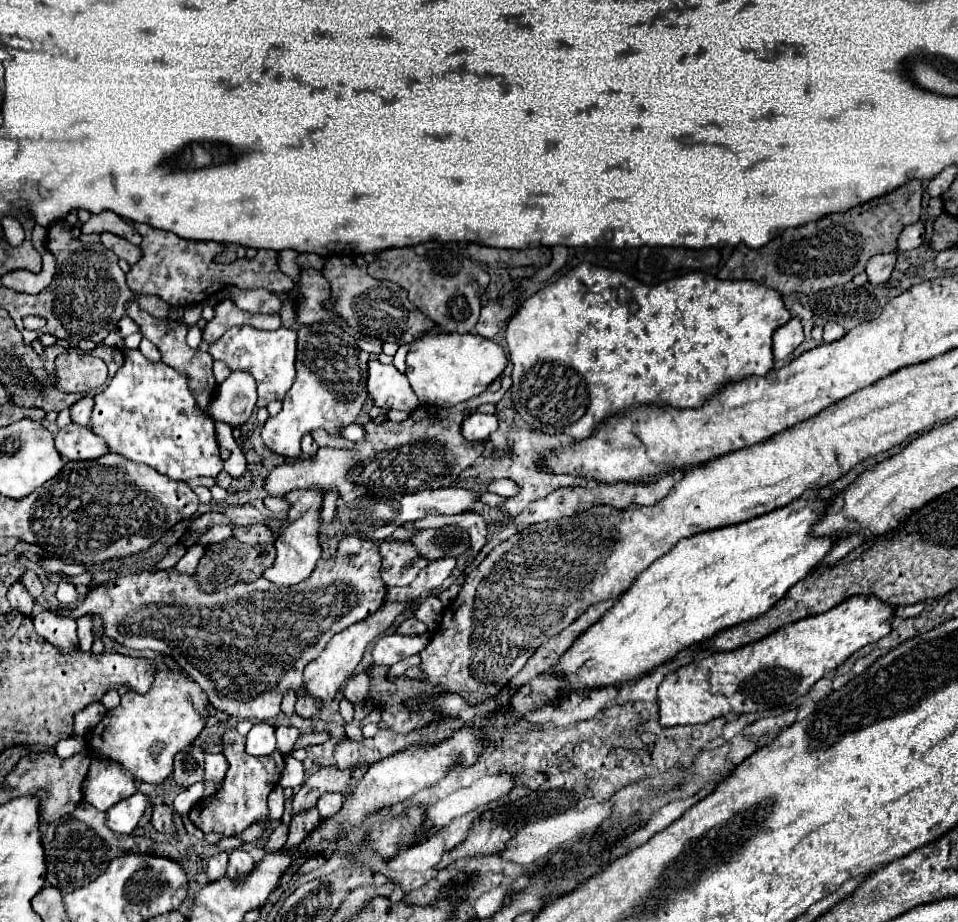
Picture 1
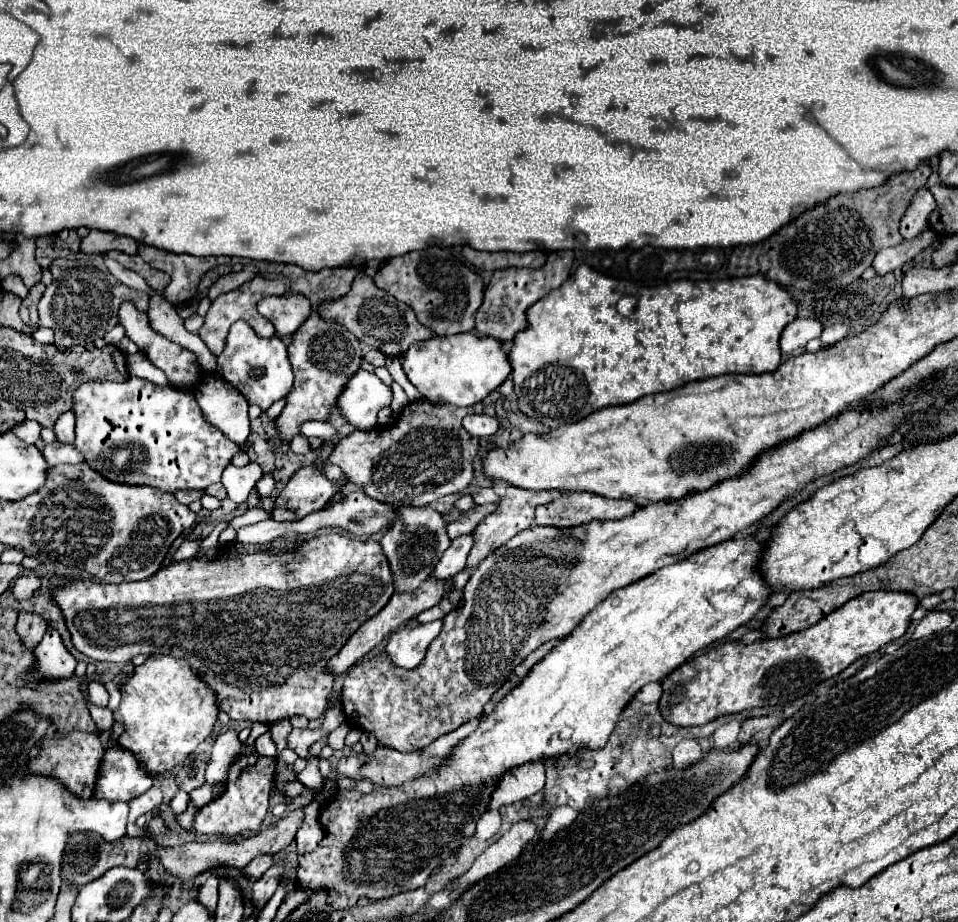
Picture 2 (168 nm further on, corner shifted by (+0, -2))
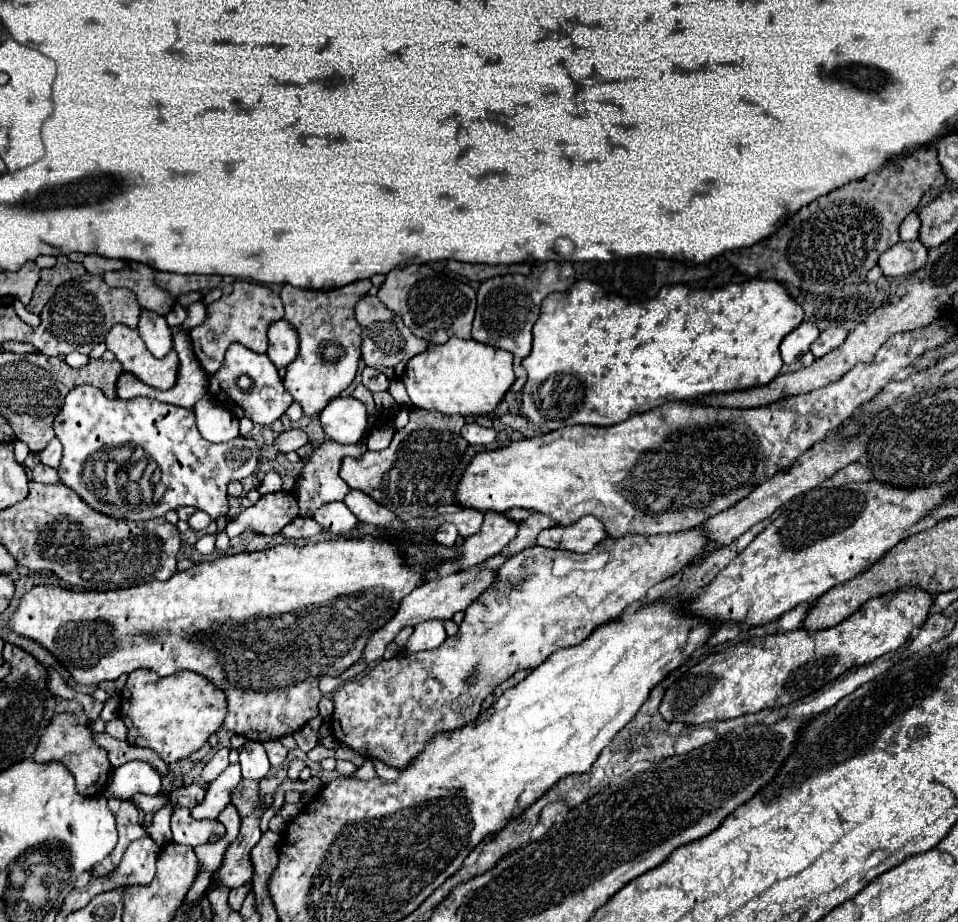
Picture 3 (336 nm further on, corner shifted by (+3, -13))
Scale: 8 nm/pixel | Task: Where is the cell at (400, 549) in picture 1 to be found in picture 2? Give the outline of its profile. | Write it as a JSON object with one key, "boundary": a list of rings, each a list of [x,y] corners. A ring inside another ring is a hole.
{"boundary":[[[399,506],[397,510],[401,512],[401,520],[397,520],[397,524],[393,524],[393,528],[389,528],[383,534],[381,546],[383,546],[383,554],[389,560],[391,572],[393,572],[395,590],[411,592],[411,590],[419,588],[419,584],[425,582],[429,578],[429,574],[433,572],[433,552],[435,552],[435,564],[437,564],[437,560],[449,548],[451,540],[447,536],[445,522],[437,510],[433,510],[429,506],[423,506],[423,508]]]}

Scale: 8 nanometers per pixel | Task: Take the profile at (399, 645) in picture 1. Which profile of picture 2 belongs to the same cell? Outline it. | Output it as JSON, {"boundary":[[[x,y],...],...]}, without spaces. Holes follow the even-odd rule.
{"boundary":[[[435,620],[429,624],[419,624],[415,628],[401,628],[389,636],[389,642],[385,646],[387,656],[393,660],[395,666],[399,668],[415,668],[423,662],[429,644],[437,638],[441,632],[443,622]]]}

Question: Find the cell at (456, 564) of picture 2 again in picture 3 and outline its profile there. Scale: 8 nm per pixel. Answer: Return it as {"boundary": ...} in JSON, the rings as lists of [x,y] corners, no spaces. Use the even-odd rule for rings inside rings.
{"boundary":[[[488,511],[484,515],[482,523],[482,535],[472,535],[462,545],[462,559],[456,559],[460,563],[460,569],[468,569],[474,565],[480,565],[488,557],[498,555],[506,543],[510,543],[518,533],[518,523],[508,519],[506,515]]]}

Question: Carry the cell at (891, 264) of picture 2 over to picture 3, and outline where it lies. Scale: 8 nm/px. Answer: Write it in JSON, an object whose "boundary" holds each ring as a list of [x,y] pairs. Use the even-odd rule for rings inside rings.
{"boundary":[[[900,241],[880,255],[878,265],[886,277],[900,277],[918,271],[928,257],[928,249],[916,241]]]}

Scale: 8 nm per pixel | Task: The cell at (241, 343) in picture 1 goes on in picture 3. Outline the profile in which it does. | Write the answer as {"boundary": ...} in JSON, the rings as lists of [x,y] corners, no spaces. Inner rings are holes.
{"boundary":[[[234,343],[228,347],[222,367],[214,375],[208,377],[208,395],[218,405],[222,405],[232,415],[236,415],[238,419],[246,417],[258,425],[272,425],[274,421],[278,421],[284,415],[284,411],[294,401],[292,395],[284,389],[274,363],[270,363],[270,359],[266,355],[254,353],[246,347],[242,347],[240,343]],[[240,375],[248,375],[252,381],[242,381],[242,385],[240,385]]]}

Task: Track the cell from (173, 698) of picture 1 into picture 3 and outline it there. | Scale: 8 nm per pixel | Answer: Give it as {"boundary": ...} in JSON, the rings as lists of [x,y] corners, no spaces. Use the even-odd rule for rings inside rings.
{"boundary":[[[138,669],[128,675],[122,689],[120,717],[128,727],[128,743],[154,749],[166,763],[174,763],[198,751],[226,717],[226,695],[206,677],[180,671],[170,677],[158,677],[154,671]]]}

